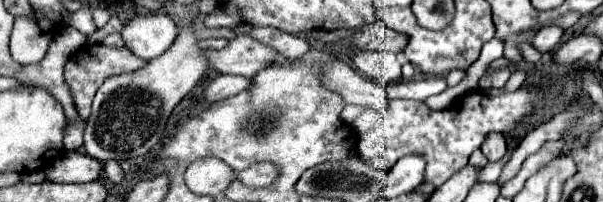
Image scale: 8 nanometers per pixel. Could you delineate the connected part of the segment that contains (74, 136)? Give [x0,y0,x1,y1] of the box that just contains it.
[64,123,86,151]

